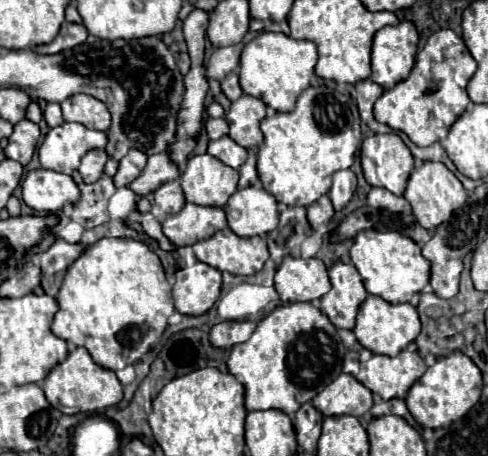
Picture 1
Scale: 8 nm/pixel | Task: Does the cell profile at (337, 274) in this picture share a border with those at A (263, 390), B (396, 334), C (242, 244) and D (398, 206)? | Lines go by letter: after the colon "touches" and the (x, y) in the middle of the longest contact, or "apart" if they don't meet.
A: touches (326, 317)
B: touches (357, 311)
C: apart
D: apart

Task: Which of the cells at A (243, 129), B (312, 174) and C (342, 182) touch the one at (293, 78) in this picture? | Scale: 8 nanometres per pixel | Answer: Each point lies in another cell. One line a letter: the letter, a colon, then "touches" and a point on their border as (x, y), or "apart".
A: touches (258, 98)
B: touches (295, 103)
C: apart

